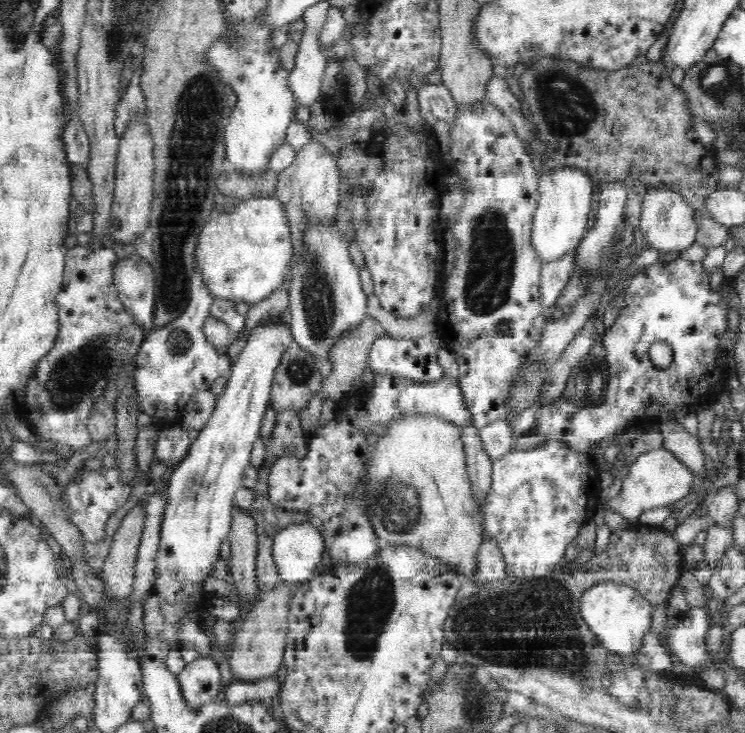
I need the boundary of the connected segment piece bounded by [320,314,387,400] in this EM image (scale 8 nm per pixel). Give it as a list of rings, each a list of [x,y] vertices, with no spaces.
[[[368,314],[358,324],[348,326],[346,330],[342,330],[338,334],[338,338],[332,342],[328,352],[332,369],[330,374],[323,380],[320,391],[322,398],[325,399],[331,396],[332,400],[337,400],[344,397],[348,392],[352,392],[355,389],[356,379],[362,376],[366,366],[369,366],[372,345],[378,338],[386,334],[386,329],[382,326],[382,323],[377,318]]]

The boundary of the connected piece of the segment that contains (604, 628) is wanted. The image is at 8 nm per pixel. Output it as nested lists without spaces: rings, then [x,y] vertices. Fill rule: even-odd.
[[[602,580],[586,588],[579,602],[584,622],[602,641],[604,648],[629,656],[641,646],[640,640],[651,624],[652,605],[631,586],[615,580]]]

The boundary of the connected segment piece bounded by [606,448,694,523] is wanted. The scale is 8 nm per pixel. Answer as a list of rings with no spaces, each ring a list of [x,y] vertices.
[[[664,448],[646,452],[631,464],[629,473],[622,480],[621,493],[618,494],[618,498],[622,500],[612,500],[612,504],[606,504],[606,508],[632,523],[632,520],[636,520],[644,510],[668,506],[688,495],[693,485],[693,475],[687,464]]]

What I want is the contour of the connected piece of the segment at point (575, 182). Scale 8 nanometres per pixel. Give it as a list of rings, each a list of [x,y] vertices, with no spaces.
[[[562,167],[554,172],[541,173],[540,206],[533,218],[532,237],[544,263],[556,260],[564,252],[578,246],[584,238],[596,186],[588,170],[576,167]]]

